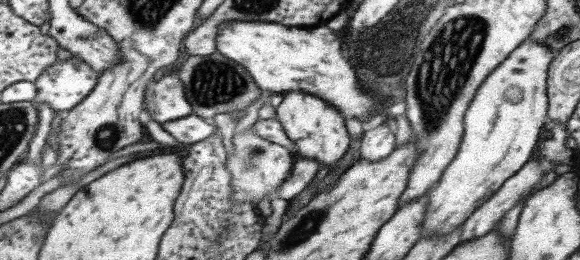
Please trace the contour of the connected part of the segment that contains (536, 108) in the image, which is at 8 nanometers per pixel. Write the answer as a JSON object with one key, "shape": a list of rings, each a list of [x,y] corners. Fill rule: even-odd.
{"shape":[[[527,38],[508,57],[499,62],[495,71],[491,71],[476,91],[475,98],[464,115],[463,142],[456,152],[455,159],[447,166],[441,181],[428,194],[427,213],[422,225],[422,238],[441,237],[454,232],[477,207],[481,207],[515,172],[524,166],[533,152],[540,130],[547,120],[547,69],[555,52],[551,48],[537,44]],[[511,92],[517,92],[517,100],[511,98]]]}

